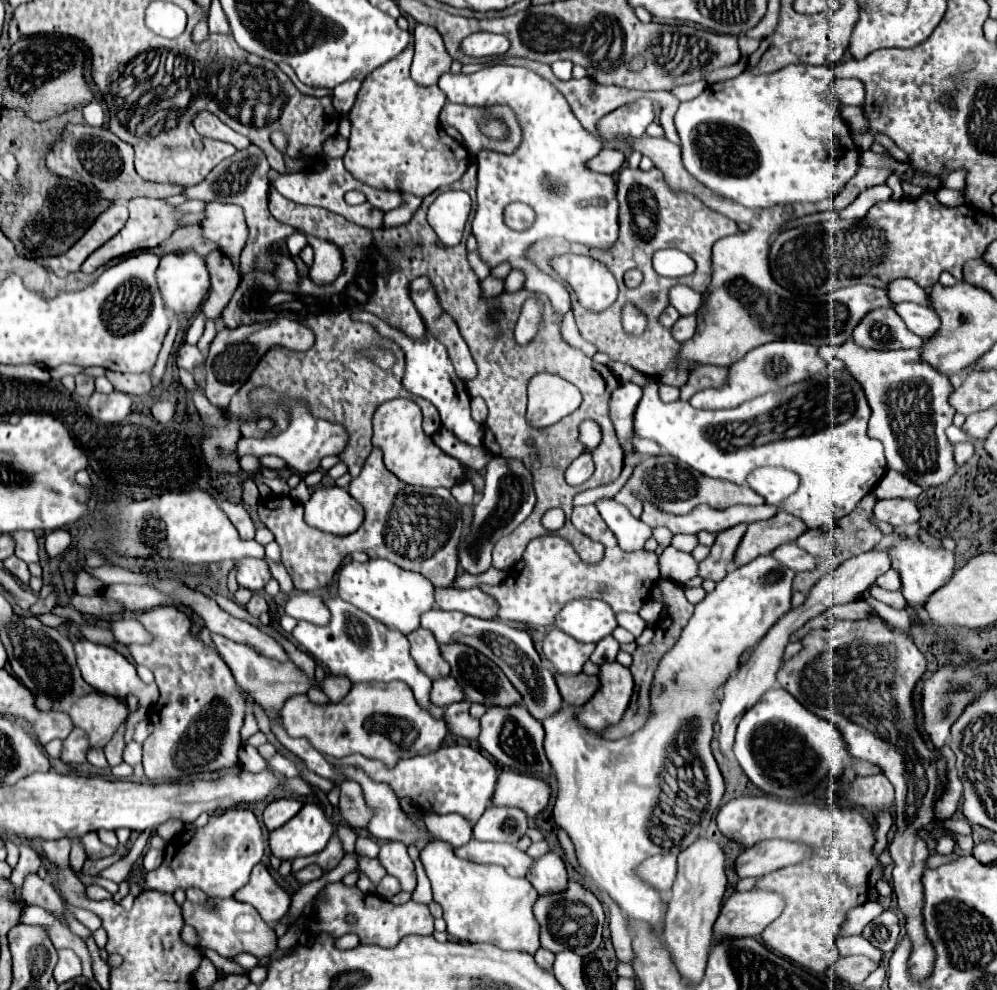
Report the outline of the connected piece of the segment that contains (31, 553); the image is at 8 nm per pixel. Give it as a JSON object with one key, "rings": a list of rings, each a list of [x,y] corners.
{"rings":[[[16,530],[16,532],[12,532],[12,540],[16,544],[14,554],[18,558],[22,558],[28,564],[38,562],[38,542],[36,542],[34,532],[30,532],[30,530]]]}

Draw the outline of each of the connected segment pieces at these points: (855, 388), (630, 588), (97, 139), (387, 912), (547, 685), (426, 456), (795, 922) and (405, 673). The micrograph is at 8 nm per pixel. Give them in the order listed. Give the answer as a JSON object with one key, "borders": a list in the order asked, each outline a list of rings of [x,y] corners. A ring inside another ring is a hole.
{"borders":[[[[822,372],[822,374],[816,374],[804,382],[798,382],[798,384],[792,384],[792,386],[786,386],[784,390],[778,390],[778,392],[768,392],[764,396],[758,396],[754,400],[748,400],[736,408],[728,408],[728,410],[696,410],[690,406],[690,402],[682,402],[682,400],[676,400],[676,402],[668,402],[664,404],[660,398],[658,398],[658,386],[656,382],[648,384],[644,388],[644,394],[636,406],[636,412],[634,412],[634,434],[640,436],[640,438],[650,438],[654,442],[658,442],[658,446],[680,458],[682,462],[686,462],[688,466],[692,466],[694,470],[702,472],[704,476],[712,476],[712,478],[722,478],[722,480],[730,480],[734,484],[744,484],[746,482],[746,474],[758,466],[782,466],[782,468],[788,468],[792,472],[796,472],[800,476],[800,488],[790,496],[786,498],[782,504],[780,504],[780,510],[800,518],[808,528],[820,528],[832,520],[838,520],[842,518],[844,514],[850,514],[856,504],[880,482],[880,478],[886,474],[886,458],[884,458],[884,450],[882,450],[882,444],[878,440],[872,440],[868,434],[866,434],[866,428],[868,428],[868,418],[870,418],[870,406],[864,398],[864,390],[860,390],[860,384],[848,374],[848,372],[838,372],[838,374],[830,374],[828,372]]],[[[592,504],[576,506],[572,512],[572,522],[574,528],[580,530],[584,536],[604,544],[606,548],[604,560],[594,566],[578,562],[572,546],[553,533],[532,540],[524,550],[522,560],[508,570],[508,576],[504,578],[502,584],[480,586],[484,592],[494,594],[500,606],[498,610],[500,620],[512,620],[530,626],[552,626],[558,612],[576,598],[604,600],[606,604],[612,606],[614,612],[638,612],[642,604],[648,600],[648,590],[660,578],[656,552],[622,550],[618,546],[616,536],[608,530],[608,526],[604,526],[604,520],[600,518],[598,510]]],[[[66,124],[60,140],[56,140],[46,152],[46,166],[50,172],[62,178],[78,180],[88,188],[96,188],[98,198],[104,198],[110,202],[132,200],[138,196],[166,198],[166,196],[182,194],[184,188],[180,186],[164,186],[164,184],[154,184],[138,178],[132,160],[134,160],[132,146],[116,138],[116,134],[112,134],[106,126],[94,128],[88,124]]],[[[344,882],[326,884],[326,888],[316,896],[316,916],[309,921],[308,930],[318,935],[326,932],[334,938],[342,934],[356,934],[360,944],[376,944],[392,948],[408,934],[432,934],[434,932],[434,918],[426,904],[416,904],[414,900],[406,904],[392,904],[390,900],[382,900],[378,894],[366,894],[358,886],[346,886]],[[346,914],[354,914],[358,918],[356,924],[346,922]]],[[[432,608],[422,616],[422,628],[430,630],[438,644],[462,642],[462,644],[468,644],[468,646],[480,650],[484,656],[488,656],[506,674],[506,678],[514,684],[514,688],[522,696],[526,710],[536,720],[542,722],[544,718],[556,714],[562,708],[562,696],[554,682],[554,674],[542,666],[542,660],[540,660],[528,632],[506,626],[500,620],[480,620],[480,618],[462,614],[462,612],[444,612],[438,608]]],[[[396,398],[390,402],[384,402],[374,412],[374,446],[382,450],[384,464],[392,474],[396,474],[406,484],[420,484],[420,486],[444,486],[452,488],[466,480],[464,466],[444,454],[422,430],[422,412],[420,406],[410,398]]],[[[736,798],[724,804],[716,816],[720,832],[736,840],[740,844],[756,844],[760,840],[768,838],[782,838],[790,842],[804,842],[812,854],[794,864],[786,866],[786,872],[778,874],[768,874],[756,882],[756,890],[774,890],[784,896],[784,910],[782,914],[762,932],[762,942],[768,950],[774,950],[800,966],[806,966],[814,972],[824,972],[832,962],[838,958],[838,948],[836,948],[836,934],[840,930],[842,920],[846,918],[846,912],[852,906],[858,906],[860,902],[868,900],[868,876],[870,870],[876,866],[876,858],[872,856],[872,844],[874,844],[874,832],[866,818],[862,816],[860,810],[834,810],[828,804],[792,804],[792,802],[780,802],[772,798]]],[[[338,596],[326,598],[324,602],[332,612],[330,624],[314,626],[308,622],[298,622],[298,626],[292,630],[292,636],[296,638],[298,644],[302,644],[332,674],[344,674],[352,682],[372,682],[372,680],[406,682],[412,688],[418,704],[424,706],[424,710],[428,710],[434,718],[444,720],[444,708],[430,702],[432,680],[412,660],[410,650],[408,650],[408,638],[400,634],[400,630],[388,628],[382,622],[376,622],[376,618],[364,614],[362,610],[356,610],[356,606],[344,602]]]]}

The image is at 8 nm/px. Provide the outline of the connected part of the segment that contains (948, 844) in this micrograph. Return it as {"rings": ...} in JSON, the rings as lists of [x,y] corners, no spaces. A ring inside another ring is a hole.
{"rings":[[[944,834],[942,838],[938,839],[936,852],[942,854],[942,856],[946,856],[946,854],[952,854],[954,852],[954,846],[956,846],[956,842],[954,842],[952,834]]]}

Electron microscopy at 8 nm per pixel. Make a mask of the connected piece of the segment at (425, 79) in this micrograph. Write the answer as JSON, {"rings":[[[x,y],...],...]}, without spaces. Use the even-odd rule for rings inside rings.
{"rings":[[[416,24],[414,32],[414,60],[412,60],[412,78],[420,86],[432,86],[447,73],[452,64],[442,36],[432,26]]]}

